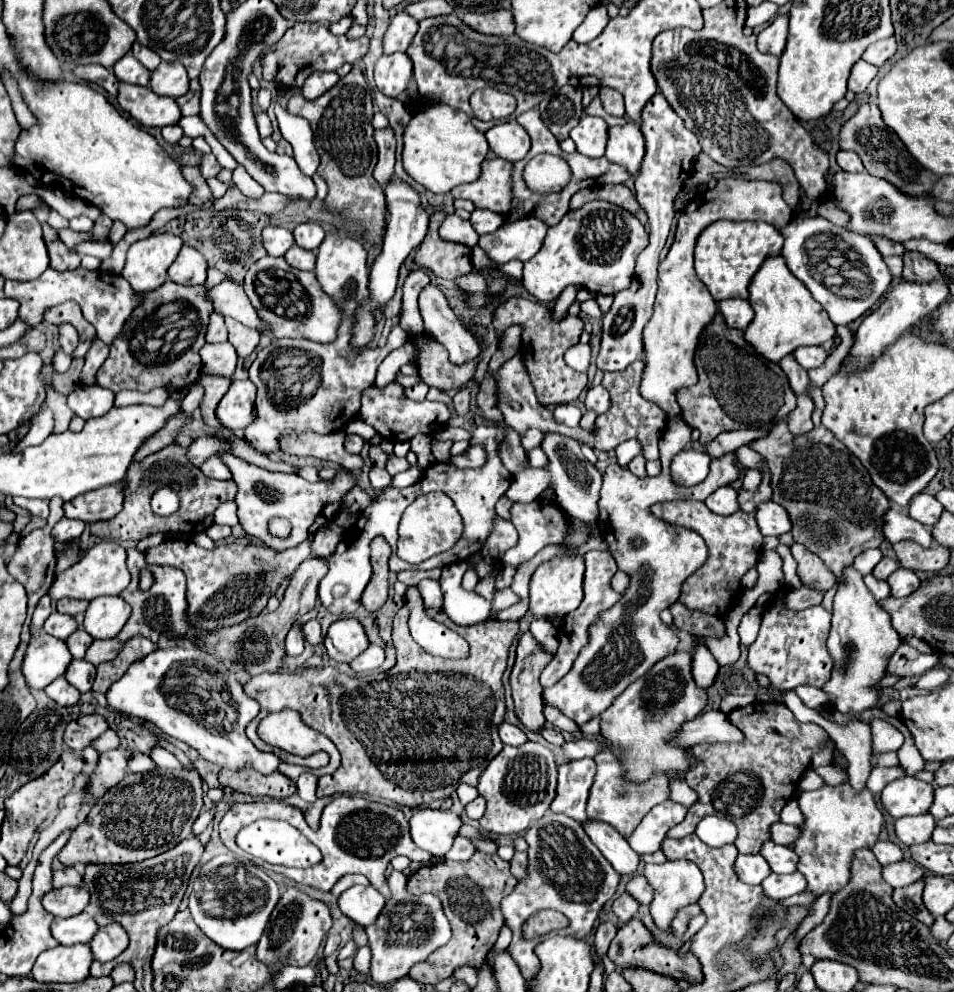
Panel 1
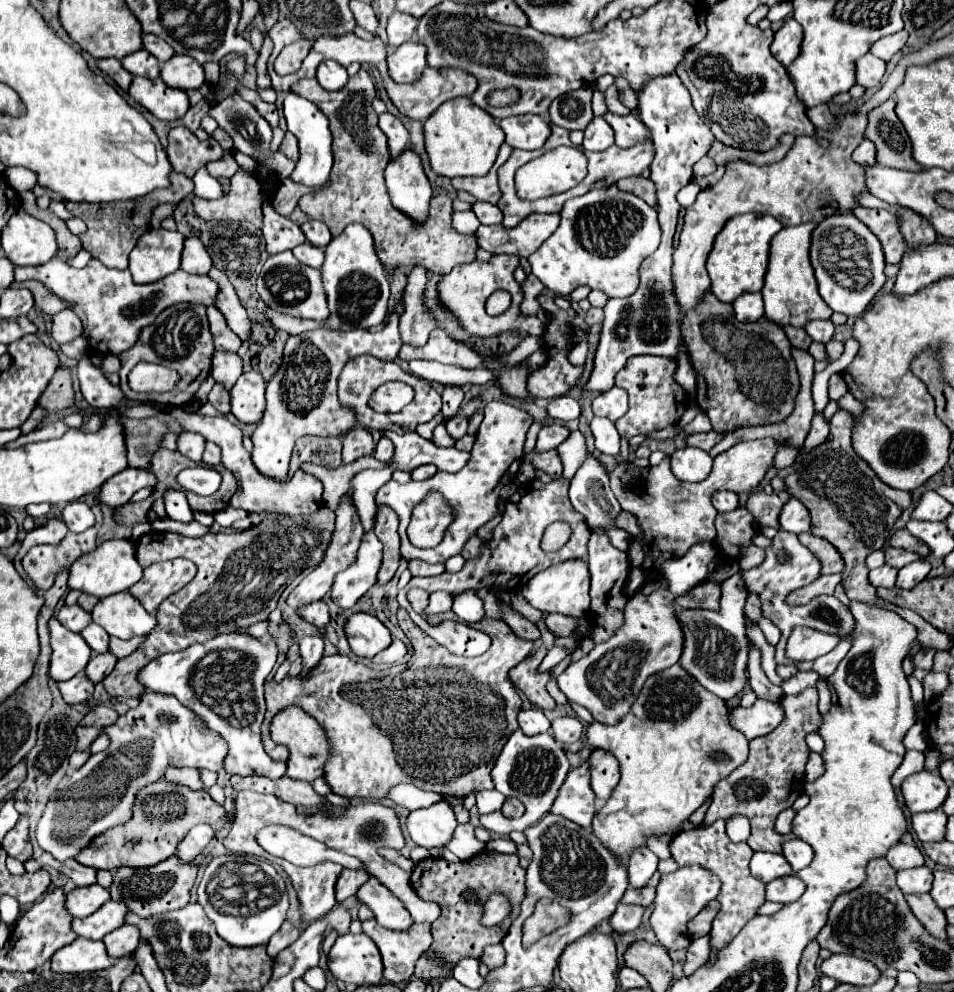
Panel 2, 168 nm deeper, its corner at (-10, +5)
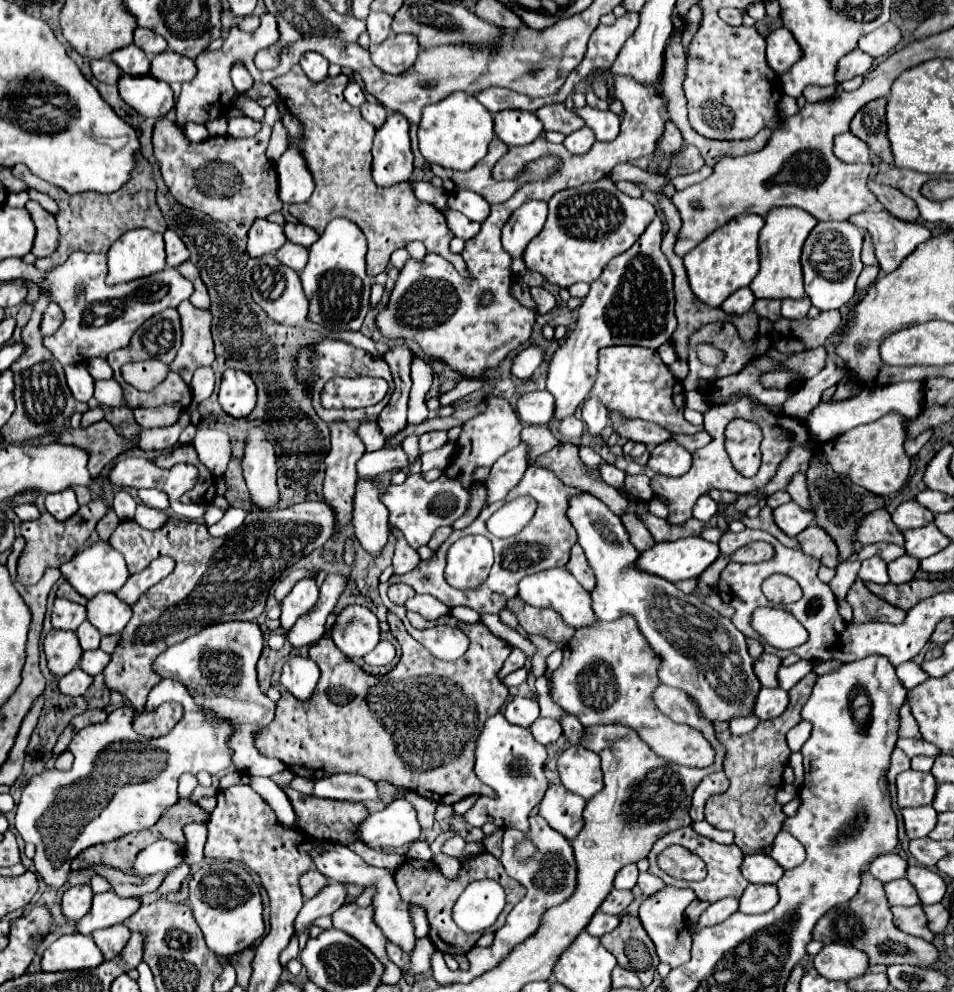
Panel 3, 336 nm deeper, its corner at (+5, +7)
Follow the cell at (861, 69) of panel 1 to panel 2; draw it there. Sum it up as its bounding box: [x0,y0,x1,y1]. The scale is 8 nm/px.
[855,53,885,87]

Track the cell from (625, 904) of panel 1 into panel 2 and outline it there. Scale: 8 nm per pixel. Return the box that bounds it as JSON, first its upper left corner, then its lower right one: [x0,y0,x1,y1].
[609,905,643,933]

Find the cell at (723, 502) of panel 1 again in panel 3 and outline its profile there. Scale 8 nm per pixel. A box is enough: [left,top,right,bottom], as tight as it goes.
[692,495,718,521]

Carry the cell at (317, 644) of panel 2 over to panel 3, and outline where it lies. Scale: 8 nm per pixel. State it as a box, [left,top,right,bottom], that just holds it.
[280,655,320,699]

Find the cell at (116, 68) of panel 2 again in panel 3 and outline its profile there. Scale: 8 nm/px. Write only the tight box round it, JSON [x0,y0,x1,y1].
[90,57,120,85]

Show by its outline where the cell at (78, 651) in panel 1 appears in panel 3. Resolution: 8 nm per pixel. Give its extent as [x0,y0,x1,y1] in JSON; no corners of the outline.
[76,621,102,651]

